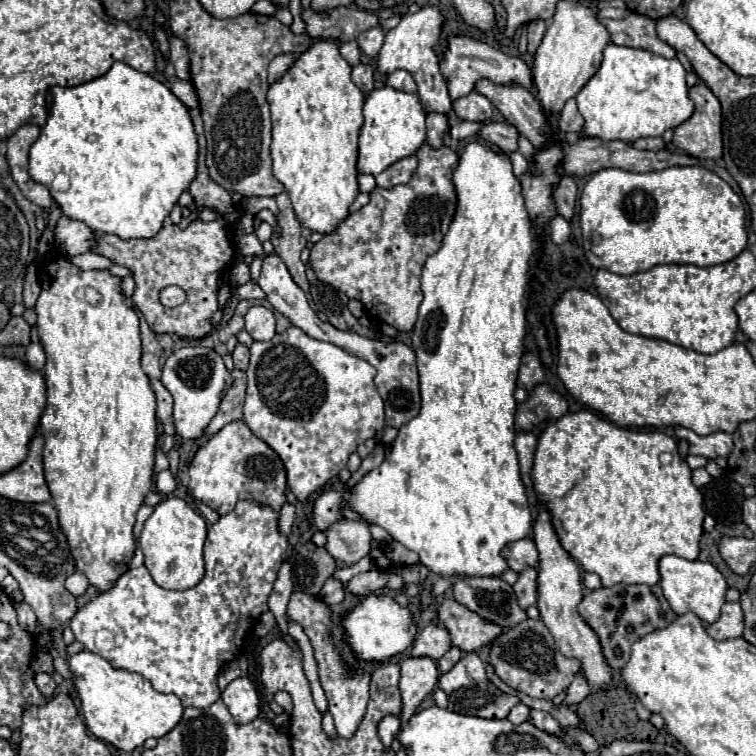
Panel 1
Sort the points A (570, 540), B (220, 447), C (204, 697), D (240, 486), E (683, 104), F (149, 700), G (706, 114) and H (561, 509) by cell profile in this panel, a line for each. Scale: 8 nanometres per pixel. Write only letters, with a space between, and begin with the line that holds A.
A H
B D
C
E
F
G

